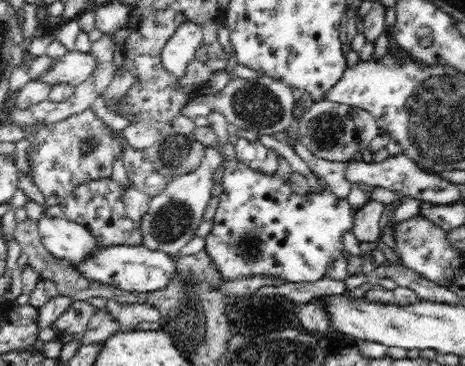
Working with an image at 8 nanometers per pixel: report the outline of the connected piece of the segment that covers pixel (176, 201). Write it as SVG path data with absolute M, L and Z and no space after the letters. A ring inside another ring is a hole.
M210 112L205 117L208 126L213 128L218 137L218 144L205 147L200 166L194 172L176 176L169 184L166 184L164 191L149 200L148 210L144 212L142 220L137 223L142 235L142 244L149 249L160 250L169 255L176 254L182 246L186 246L188 241L192 240L192 234L202 222L202 214L206 210L206 204L210 202L210 192L216 184L213 181L214 172L222 167L221 148L226 142L225 127L229 124L222 113Z

